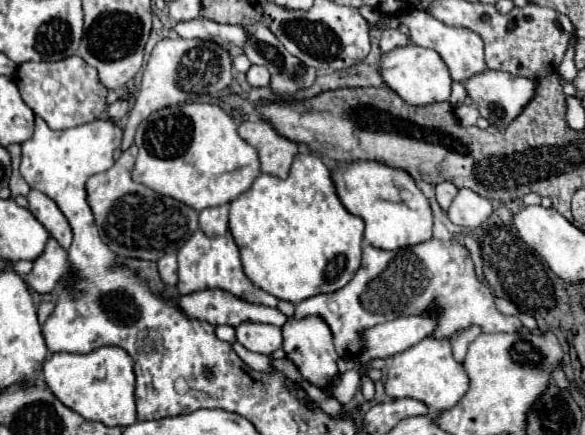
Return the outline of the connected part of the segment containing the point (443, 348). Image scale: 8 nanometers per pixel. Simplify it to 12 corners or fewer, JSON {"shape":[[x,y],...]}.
{"shape":[[450,339],[390,361],[386,395],[442,413],[468,391]]}

